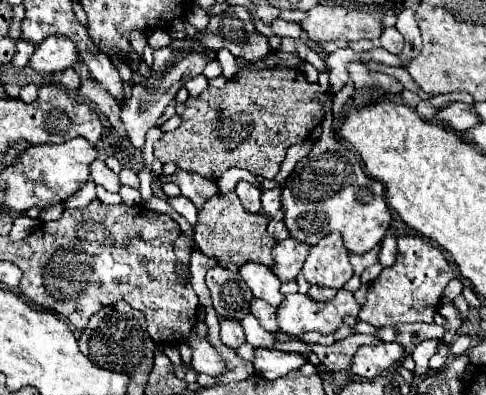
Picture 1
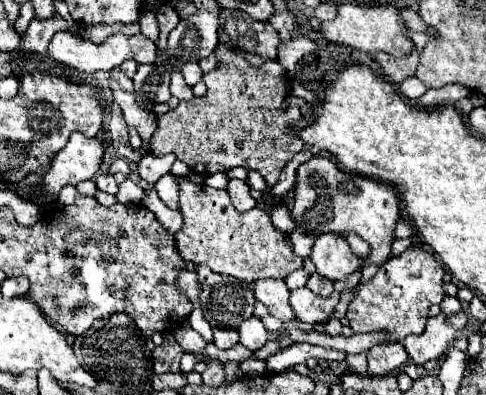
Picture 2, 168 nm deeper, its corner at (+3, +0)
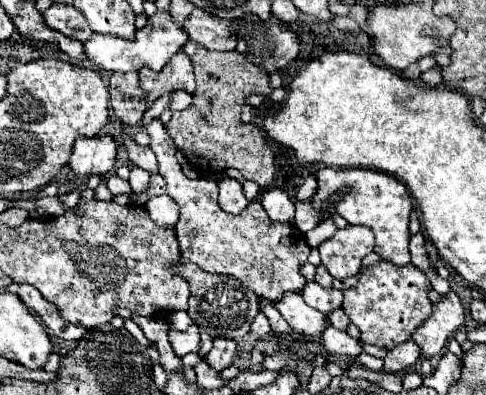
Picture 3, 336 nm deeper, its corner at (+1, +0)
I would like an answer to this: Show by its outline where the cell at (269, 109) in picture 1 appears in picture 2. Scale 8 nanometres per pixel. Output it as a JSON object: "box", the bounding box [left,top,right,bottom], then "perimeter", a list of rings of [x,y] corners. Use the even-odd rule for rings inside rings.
{"box":[151,45,303,187],"perimeter":[[[223,45],[217,51],[219,69],[203,75],[207,93],[191,101],[181,101],[175,109],[159,117],[157,131],[151,139],[151,153],[157,157],[173,153],[199,175],[245,167],[259,171],[267,185],[273,187],[285,163],[303,149],[303,141],[295,133],[295,125],[301,119],[299,107],[295,105],[283,111],[289,99],[289,79],[283,75],[279,61],[265,61],[265,65],[253,67]]]}

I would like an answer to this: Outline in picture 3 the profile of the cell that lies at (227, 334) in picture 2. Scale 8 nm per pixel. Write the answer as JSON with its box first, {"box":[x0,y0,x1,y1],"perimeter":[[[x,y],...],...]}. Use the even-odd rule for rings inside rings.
{"box":[205,337,237,371],"perimeter":[[[217,337],[217,339],[213,339],[213,347],[205,355],[205,361],[215,371],[223,371],[225,367],[231,365],[231,361],[233,361],[235,355],[237,355],[237,343],[235,341],[229,341],[229,339]]]}

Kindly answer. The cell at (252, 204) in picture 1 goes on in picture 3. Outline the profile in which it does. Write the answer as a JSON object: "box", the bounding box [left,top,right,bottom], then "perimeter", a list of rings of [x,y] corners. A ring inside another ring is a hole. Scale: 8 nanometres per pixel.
{"box":[219,177,247,215],"perimeter":[[[229,177],[219,181],[219,207],[233,215],[241,213],[247,207],[247,199],[243,195],[239,181],[229,179]]]}

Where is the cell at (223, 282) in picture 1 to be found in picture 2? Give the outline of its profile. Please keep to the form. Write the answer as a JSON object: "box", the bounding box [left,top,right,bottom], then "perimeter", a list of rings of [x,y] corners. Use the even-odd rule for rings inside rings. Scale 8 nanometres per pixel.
{"box":[195,265,253,329],"perimeter":[[[207,265],[195,267],[201,287],[201,305],[211,327],[237,329],[241,321],[253,315],[253,291],[247,283],[213,273]]]}

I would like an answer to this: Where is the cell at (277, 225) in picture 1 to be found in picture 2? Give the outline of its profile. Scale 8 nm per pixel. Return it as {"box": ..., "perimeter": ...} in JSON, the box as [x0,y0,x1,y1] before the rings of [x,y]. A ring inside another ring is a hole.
{"box":[271,205,295,235],"perimeter":[[[277,205],[277,207],[273,209],[273,213],[271,213],[271,223],[273,223],[275,229],[279,229],[279,231],[285,233],[285,235],[289,235],[289,233],[295,231],[295,225],[293,225],[293,221],[291,221],[291,217],[289,217],[289,209],[287,209],[285,205]]]}

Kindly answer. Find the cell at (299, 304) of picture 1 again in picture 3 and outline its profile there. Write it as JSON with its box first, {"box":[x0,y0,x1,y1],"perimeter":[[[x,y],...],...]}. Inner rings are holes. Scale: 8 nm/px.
{"box":[301,281,343,313],"perimeter":[[[307,281],[301,295],[307,301],[307,305],[311,305],[313,309],[317,309],[321,313],[331,313],[331,311],[339,309],[343,303],[343,293],[339,289],[321,287],[315,281]]]}

